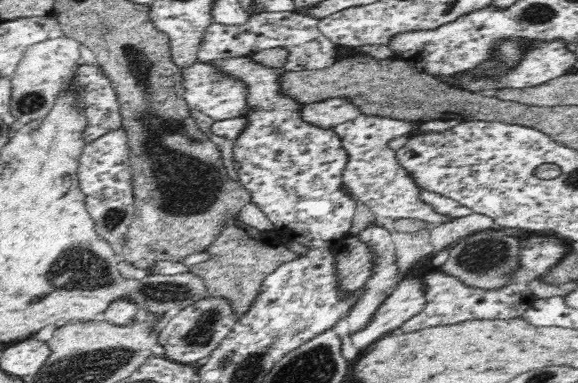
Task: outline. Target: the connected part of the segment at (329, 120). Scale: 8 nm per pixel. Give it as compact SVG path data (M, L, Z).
M343 97L324 99L318 103L301 104L300 116L306 122L321 128L334 128L341 123L356 119L361 114L359 107Z

